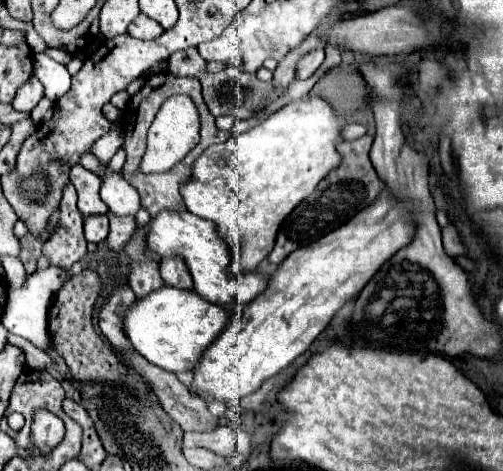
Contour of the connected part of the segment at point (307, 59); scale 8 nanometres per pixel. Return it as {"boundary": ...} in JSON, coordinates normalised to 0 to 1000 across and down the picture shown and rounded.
{"boundary":[[[640,102],[620,106],[616,115],[608,115],[608,119],[592,132],[588,166],[596,166],[596,170],[616,166],[616,161],[636,144],[636,136],[640,136],[640,132],[644,132],[644,106],[640,106]]]}

